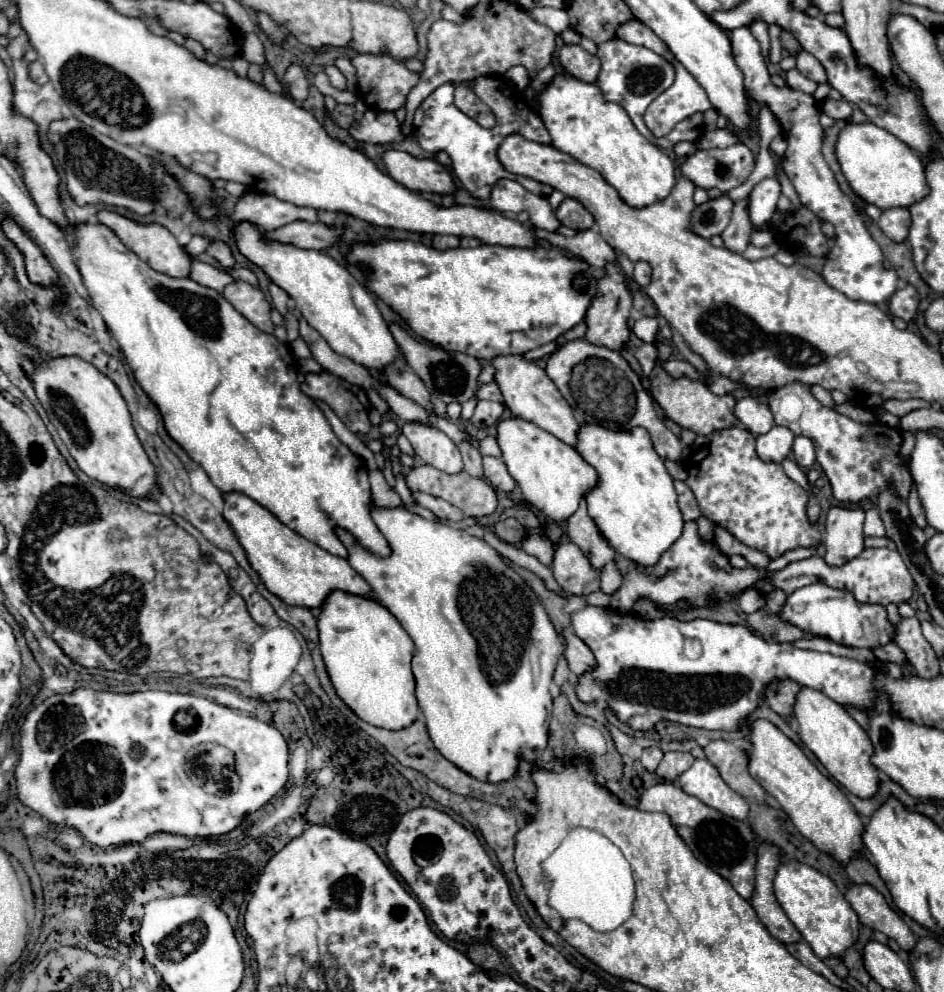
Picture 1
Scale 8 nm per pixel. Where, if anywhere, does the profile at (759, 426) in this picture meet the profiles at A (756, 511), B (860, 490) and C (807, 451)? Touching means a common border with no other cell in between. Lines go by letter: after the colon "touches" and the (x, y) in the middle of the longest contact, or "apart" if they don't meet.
A: touches (747, 429)
B: touches (769, 408)
C: apart

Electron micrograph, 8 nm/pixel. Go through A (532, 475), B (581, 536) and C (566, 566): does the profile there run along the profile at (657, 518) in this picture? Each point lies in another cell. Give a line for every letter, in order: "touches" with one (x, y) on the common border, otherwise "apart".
A: touches (591, 466)
B: touches (598, 527)
C: apart

